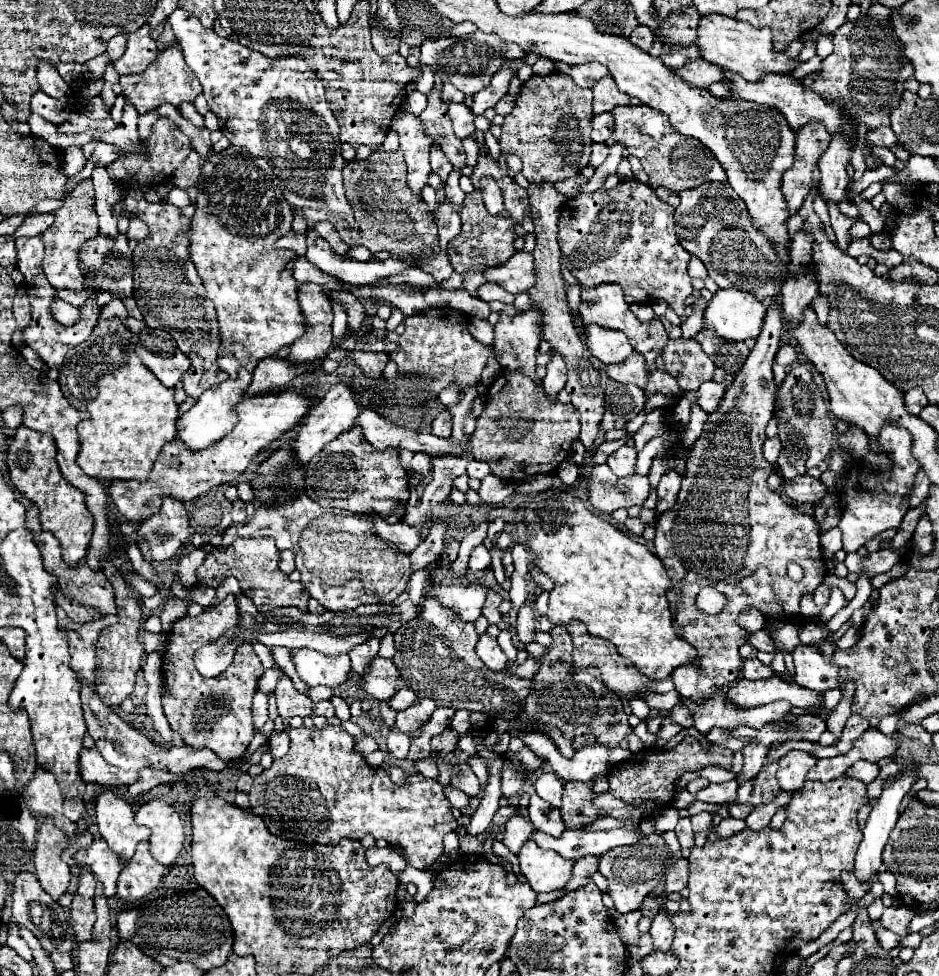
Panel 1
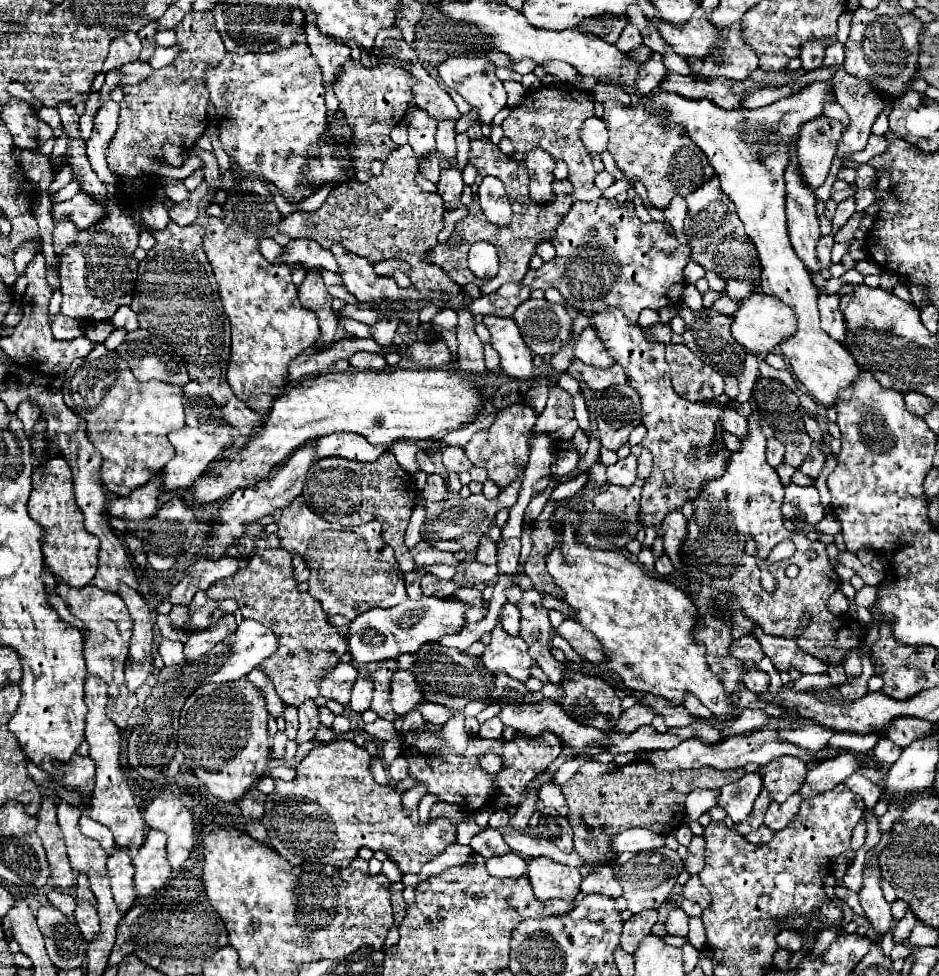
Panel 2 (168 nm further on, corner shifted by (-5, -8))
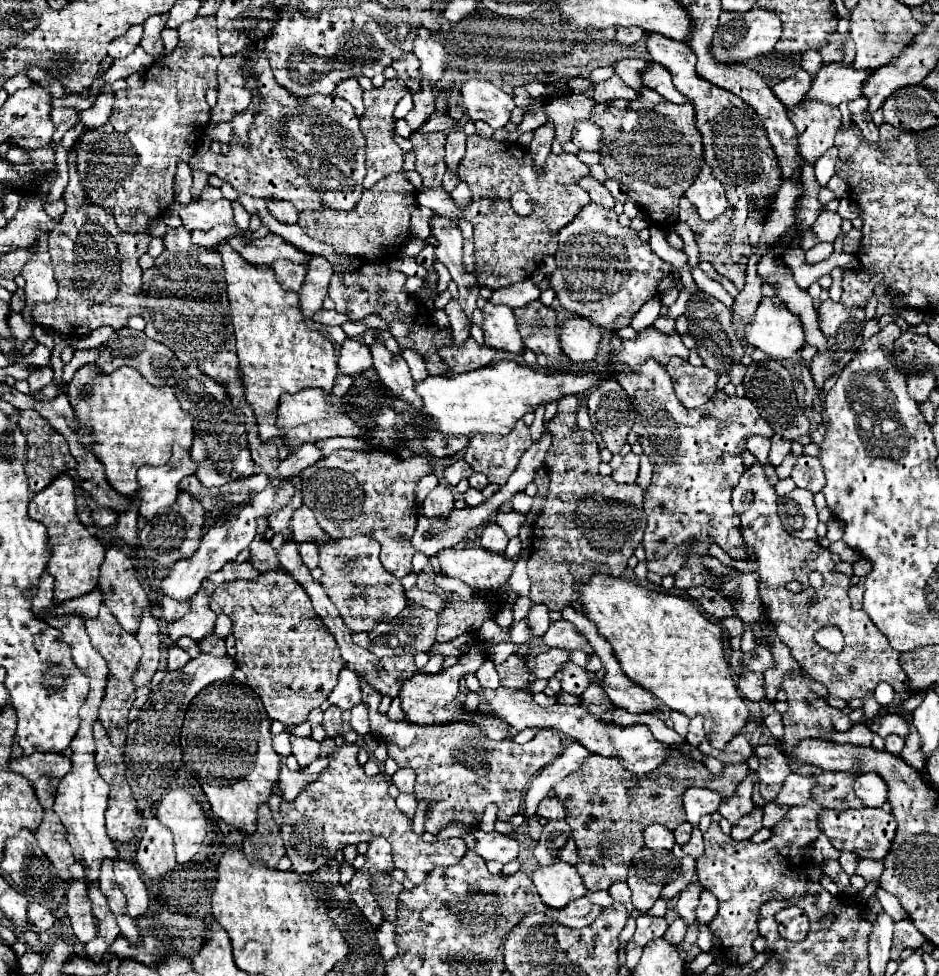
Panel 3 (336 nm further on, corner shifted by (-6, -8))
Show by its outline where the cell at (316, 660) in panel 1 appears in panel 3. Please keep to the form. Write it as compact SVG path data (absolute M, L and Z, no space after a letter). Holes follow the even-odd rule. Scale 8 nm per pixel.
M343 668L339 674L339 682L335 690L327 698L333 706L339 706L341 710L351 710L361 702L361 688L359 688L359 678L355 672L349 668Z

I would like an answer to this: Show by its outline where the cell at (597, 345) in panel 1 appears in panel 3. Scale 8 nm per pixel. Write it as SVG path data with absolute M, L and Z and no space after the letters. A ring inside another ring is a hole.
M581 316L569 318L561 324L559 344L563 354L571 362L577 362L577 364L591 362L597 356L599 340L601 340L599 328Z

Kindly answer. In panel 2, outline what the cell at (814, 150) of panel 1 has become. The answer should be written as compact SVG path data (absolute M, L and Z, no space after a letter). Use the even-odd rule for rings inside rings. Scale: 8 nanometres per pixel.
M818 116L802 126L796 152L800 162L800 176L810 190L818 190L824 184L836 154L840 134L842 124L826 116Z

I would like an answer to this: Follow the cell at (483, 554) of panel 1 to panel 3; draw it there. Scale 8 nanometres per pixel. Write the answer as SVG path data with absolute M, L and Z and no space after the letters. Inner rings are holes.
M491 520L491 524L481 530L481 546L489 552L497 552L497 554L505 552L507 542L509 542L509 538L507 538L505 530L495 520Z

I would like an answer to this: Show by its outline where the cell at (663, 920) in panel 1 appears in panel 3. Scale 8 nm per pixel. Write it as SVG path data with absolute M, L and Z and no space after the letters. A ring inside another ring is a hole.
M693 882L681 892L681 896L677 900L677 912L687 924L695 922L695 908L697 908L697 900L701 896L701 888L703 888L701 882Z

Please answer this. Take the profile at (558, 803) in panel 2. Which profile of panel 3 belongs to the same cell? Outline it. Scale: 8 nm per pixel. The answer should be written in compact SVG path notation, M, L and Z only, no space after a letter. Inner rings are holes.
M547 796L537 808L537 816L547 818L547 820L563 820L565 808L561 808L561 802L555 796Z

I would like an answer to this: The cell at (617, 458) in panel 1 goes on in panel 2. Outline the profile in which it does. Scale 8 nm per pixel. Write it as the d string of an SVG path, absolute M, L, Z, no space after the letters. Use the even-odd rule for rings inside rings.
M626 456L620 458L616 464L608 466L606 470L608 474L608 482L610 484L618 484L618 486L630 486L636 480L636 456Z

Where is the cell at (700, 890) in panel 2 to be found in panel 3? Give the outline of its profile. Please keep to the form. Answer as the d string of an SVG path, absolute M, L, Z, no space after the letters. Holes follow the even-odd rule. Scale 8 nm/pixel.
M703 890L699 898L699 908L697 908L697 922L711 924L715 914L717 914L717 898L709 890Z

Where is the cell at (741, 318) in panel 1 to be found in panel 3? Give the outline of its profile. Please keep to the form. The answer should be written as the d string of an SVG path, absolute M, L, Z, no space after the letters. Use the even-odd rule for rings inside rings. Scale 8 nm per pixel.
M775 296L761 300L755 320L745 328L745 338L753 348L777 360L791 358L805 346L801 320L797 320L797 316L785 308L785 302Z

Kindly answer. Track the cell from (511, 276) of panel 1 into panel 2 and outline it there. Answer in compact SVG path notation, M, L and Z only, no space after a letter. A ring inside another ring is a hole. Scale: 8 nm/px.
M598 198L594 202L574 202L564 220L558 224L556 235L552 239L557 255L552 262L544 262L538 270L528 270L522 284L528 284L532 290L556 288L568 300L570 306L580 312L592 314L602 312L608 306L622 308L626 318L636 324L638 314L644 308L660 310L664 306L676 306L682 302L682 290L686 286L684 268L690 262L690 246L678 242L664 222L644 224L636 216L634 202L618 202L608 198Z

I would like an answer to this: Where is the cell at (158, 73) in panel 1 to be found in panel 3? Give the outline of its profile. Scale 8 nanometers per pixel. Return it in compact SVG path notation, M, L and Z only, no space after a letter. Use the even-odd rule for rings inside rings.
M197 16L185 24L181 24L179 28L179 46L175 48L173 54L163 56L161 60L157 60L147 72L145 72L145 84L143 88L137 90L117 90L115 92L115 104L113 104L113 112L109 116L109 120L95 130L85 130L81 134L81 144L77 146L77 170L81 172L81 186L85 188L85 198L91 204L103 204L103 208L115 218L115 224L123 230L123 232L147 232L149 220L161 216L161 212L165 212L171 202L173 202L173 184L175 184L175 170L179 162L189 162L189 158L195 154L195 146L197 142L203 138L205 128L209 124L209 104L205 102L205 92L209 88L217 88L217 66L221 62L221 52L219 52L219 42L217 42L217 26L215 26L215 16Z

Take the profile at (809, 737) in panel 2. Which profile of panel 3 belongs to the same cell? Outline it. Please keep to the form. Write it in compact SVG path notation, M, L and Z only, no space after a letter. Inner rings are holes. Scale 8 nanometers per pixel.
M861 722L855 724L849 732L835 732L833 740L839 744L853 744L853 746L871 746L873 740L873 732Z

